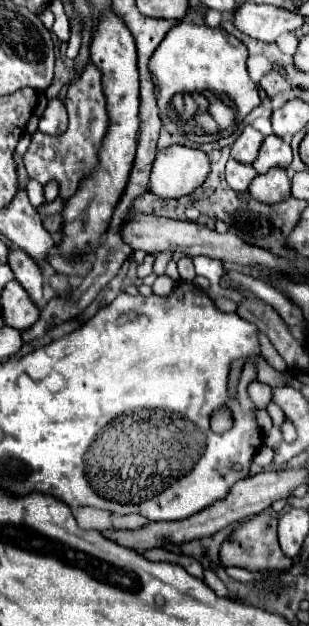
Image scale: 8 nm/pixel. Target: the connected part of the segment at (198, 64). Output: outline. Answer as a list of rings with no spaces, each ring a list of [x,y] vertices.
[[[180,22],[174,26],[166,38],[160,42],[156,52],[150,58],[148,67],[155,86],[155,96],[160,110],[160,117],[164,118],[165,129],[174,133],[178,130],[176,123],[170,122],[166,112],[172,107],[174,94],[194,94],[194,92],[218,92],[226,94],[239,112],[240,121],[244,116],[260,106],[258,84],[252,82],[246,70],[248,50],[246,46],[224,28],[208,28],[204,24],[194,22]]]

